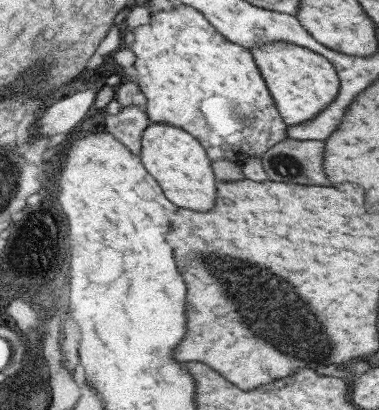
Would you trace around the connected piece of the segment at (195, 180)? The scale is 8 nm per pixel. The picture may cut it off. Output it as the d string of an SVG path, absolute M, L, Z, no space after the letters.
M152 123L144 129L139 154L145 169L158 181L166 198L176 206L206 212L217 200L217 178L205 148L197 138L177 126Z

